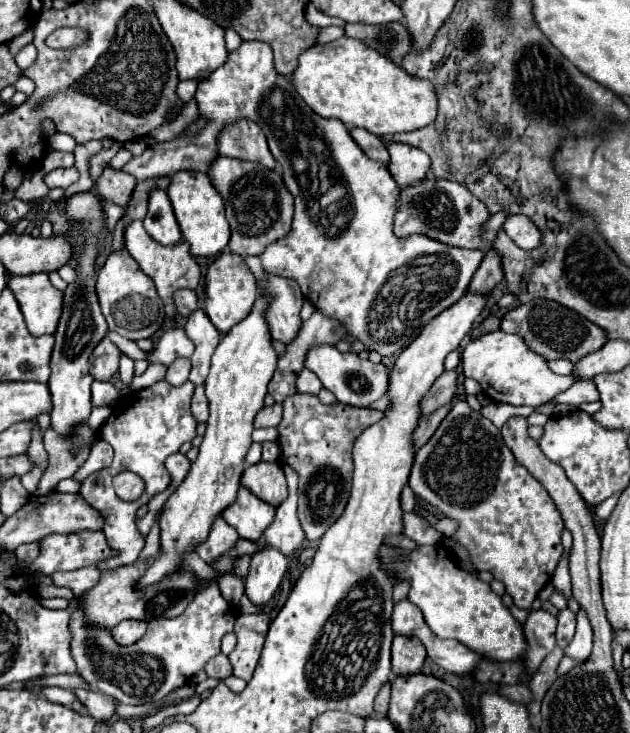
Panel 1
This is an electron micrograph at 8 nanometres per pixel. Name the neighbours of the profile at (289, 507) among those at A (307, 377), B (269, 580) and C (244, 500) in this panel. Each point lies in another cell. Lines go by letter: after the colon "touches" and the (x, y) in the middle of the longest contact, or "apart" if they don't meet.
A: apart
B: touches (275, 548)
C: touches (267, 525)

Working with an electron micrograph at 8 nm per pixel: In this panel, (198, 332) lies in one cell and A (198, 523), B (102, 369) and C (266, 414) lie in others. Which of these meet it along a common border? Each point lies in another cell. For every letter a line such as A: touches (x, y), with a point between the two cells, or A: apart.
A: touches (211, 357)
B: apart
C: apart

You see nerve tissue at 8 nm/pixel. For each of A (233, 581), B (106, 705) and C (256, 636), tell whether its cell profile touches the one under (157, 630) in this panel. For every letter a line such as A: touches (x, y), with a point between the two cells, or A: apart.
A: touches (223, 597)
B: touches (106, 694)
C: touches (234, 621)

